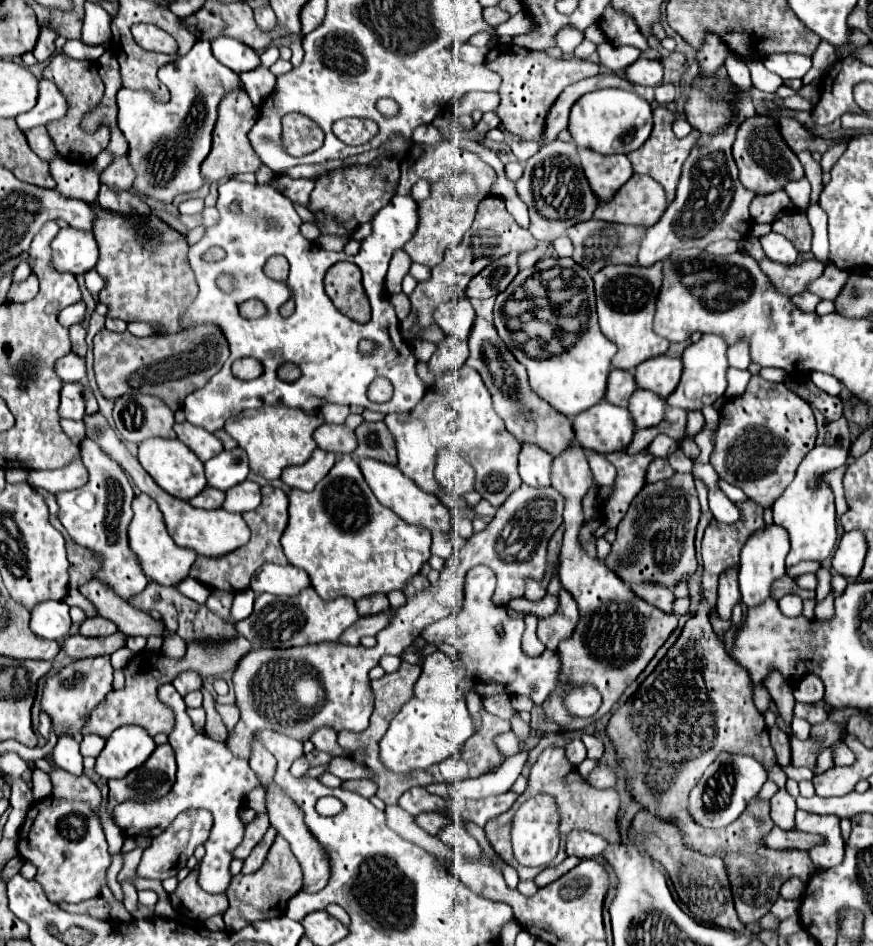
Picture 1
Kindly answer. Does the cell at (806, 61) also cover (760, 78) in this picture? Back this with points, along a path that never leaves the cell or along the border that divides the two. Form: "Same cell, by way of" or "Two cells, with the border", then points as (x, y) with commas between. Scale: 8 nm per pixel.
Two cells, with the border (761, 59), (762, 64), (770, 72), (775, 72), (785, 81)

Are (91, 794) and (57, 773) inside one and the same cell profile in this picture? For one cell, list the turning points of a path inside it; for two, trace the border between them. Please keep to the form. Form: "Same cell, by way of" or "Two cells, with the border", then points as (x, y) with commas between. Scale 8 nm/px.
Same cell, by way of (63, 781)

